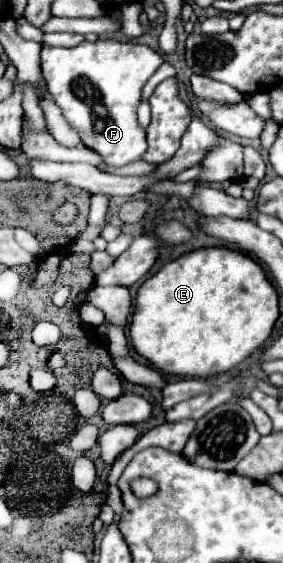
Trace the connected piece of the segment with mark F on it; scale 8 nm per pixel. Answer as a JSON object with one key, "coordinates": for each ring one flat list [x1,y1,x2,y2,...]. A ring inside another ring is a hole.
{"coordinates":[[105,39,95,43,83,41,71,49,43,45,41,63,51,97,89,149,107,161,111,159,107,163,111,167,143,159,147,141,145,131,137,125,137,107,143,85,163,63,159,53,147,45]]}

